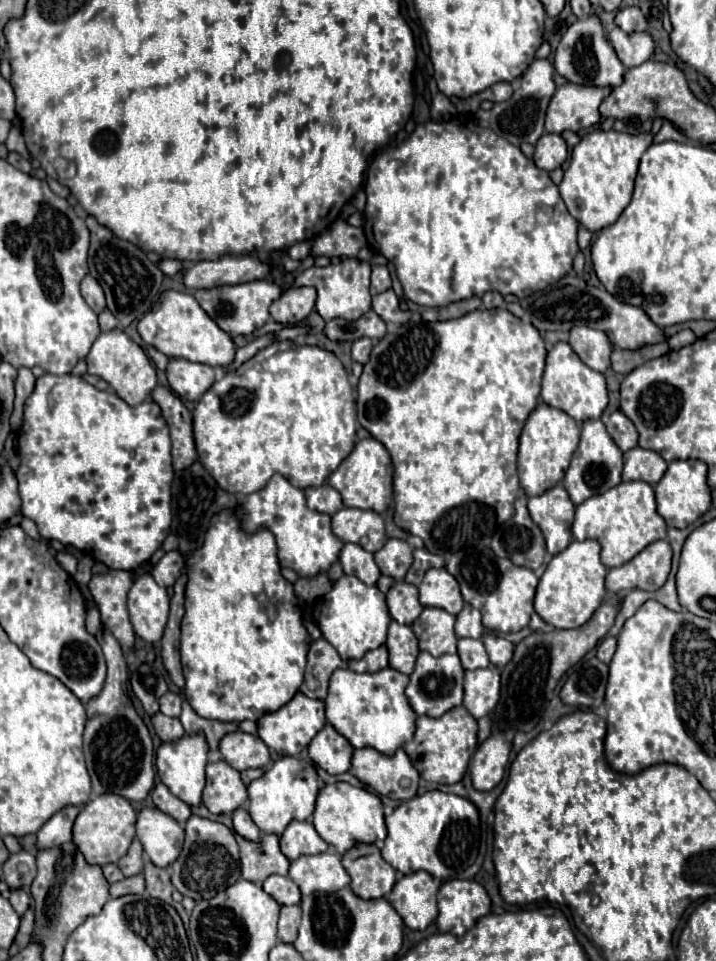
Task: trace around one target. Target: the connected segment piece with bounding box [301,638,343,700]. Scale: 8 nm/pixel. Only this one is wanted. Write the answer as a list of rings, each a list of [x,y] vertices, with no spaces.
[[[315,640],[309,648],[309,660],[305,668],[305,680],[301,684],[301,692],[309,698],[323,700],[327,696],[329,676],[335,668],[341,668],[343,660],[337,650],[327,640]]]

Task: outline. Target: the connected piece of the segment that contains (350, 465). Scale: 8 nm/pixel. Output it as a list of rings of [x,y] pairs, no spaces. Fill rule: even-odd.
[[[365,438],[359,440],[353,448],[353,452],[341,462],[341,466],[329,476],[329,484],[341,494],[343,504],[351,508],[363,508],[363,510],[375,510],[375,512],[385,512],[385,508],[391,502],[391,486],[393,482],[393,464],[391,456],[385,450],[381,442],[375,438]]]

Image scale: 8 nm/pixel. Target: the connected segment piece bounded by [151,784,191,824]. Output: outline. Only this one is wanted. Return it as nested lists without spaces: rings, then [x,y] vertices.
[[[157,784],[153,788],[153,792],[151,792],[151,798],[153,798],[153,804],[159,810],[163,810],[169,816],[173,816],[179,824],[185,824],[187,818],[191,816],[191,806],[185,804],[183,800],[179,800],[175,794],[171,794],[165,784]]]

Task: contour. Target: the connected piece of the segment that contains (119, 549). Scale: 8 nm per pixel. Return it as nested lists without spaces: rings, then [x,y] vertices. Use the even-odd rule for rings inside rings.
[[[43,374],[35,382],[35,390],[25,400],[25,418],[23,426],[19,430],[19,458],[21,466],[17,470],[19,480],[19,496],[21,496],[21,512],[25,518],[31,518],[39,534],[49,540],[59,540],[61,544],[71,544],[79,550],[85,550],[91,554],[97,562],[103,562],[109,568],[115,570],[135,570],[139,564],[147,562],[153,552],[161,546],[165,536],[169,534],[171,526],[171,482],[173,482],[173,468],[171,468],[171,438],[169,438],[169,426],[161,414],[161,408],[155,402],[141,402],[137,406],[129,406],[125,400],[121,400],[113,390],[97,390],[89,382],[85,382],[81,376],[73,374]]]

